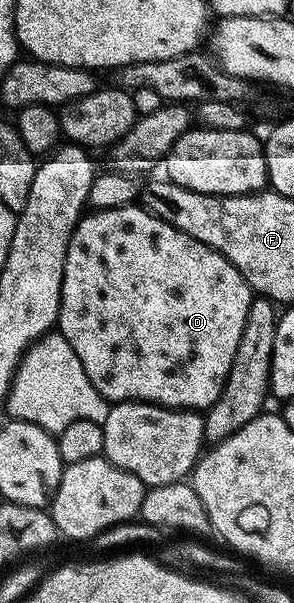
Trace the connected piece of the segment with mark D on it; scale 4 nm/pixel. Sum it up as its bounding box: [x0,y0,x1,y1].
[58,205,253,413]

